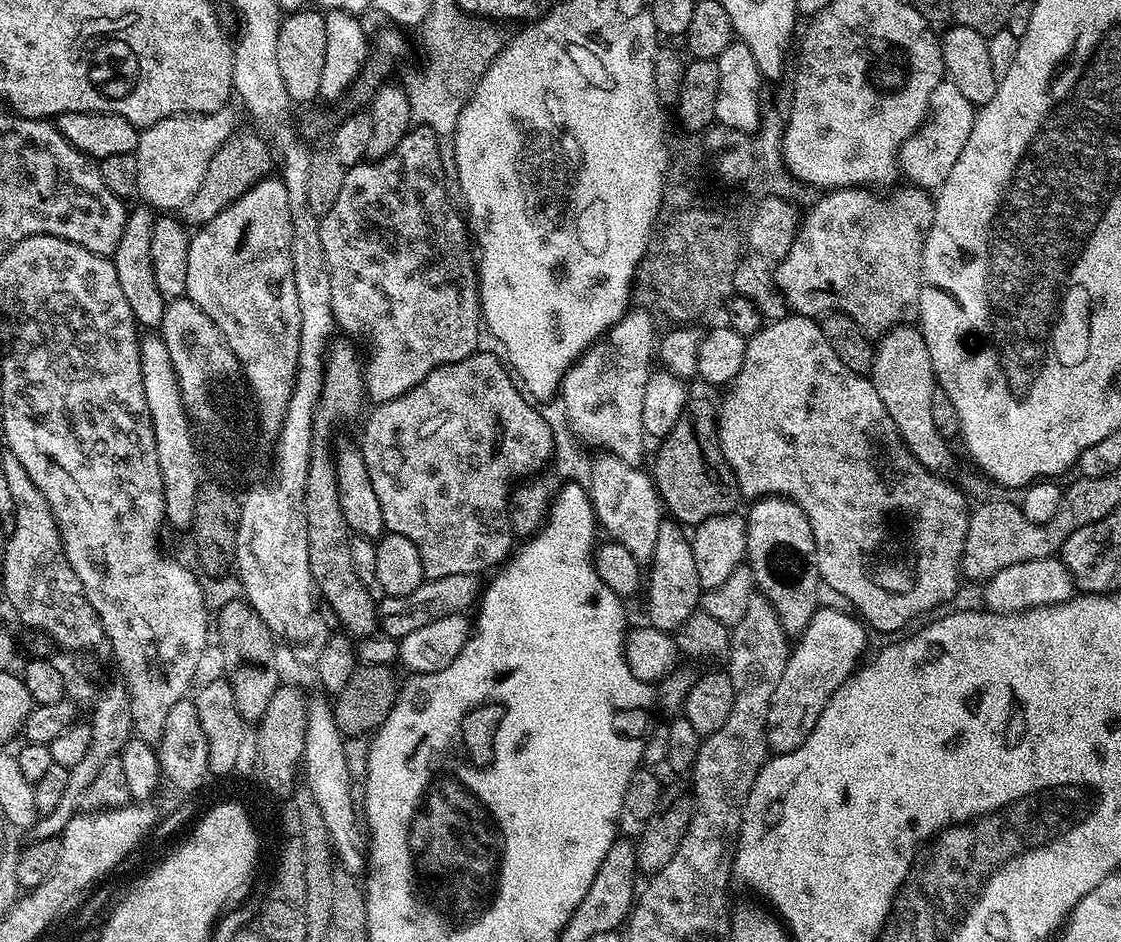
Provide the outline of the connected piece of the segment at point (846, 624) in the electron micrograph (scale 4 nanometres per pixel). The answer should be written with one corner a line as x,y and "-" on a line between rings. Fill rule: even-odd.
817,607
816,613
795,641
786,662
786,670
782,670
778,686
774,686
768,707
768,747
773,753
789,752
800,747
810,730
814,730
814,722
818,714
822,714
834,690
861,663
866,628
851,611
848,612

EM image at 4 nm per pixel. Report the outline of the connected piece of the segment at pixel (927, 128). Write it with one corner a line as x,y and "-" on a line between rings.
945,78
934,90
928,103
928,119
924,121
912,137
900,149
899,161
903,175
909,176
911,183
925,190
939,190
950,178
950,170
954,170
954,162
958,162
958,154
962,154
962,146
966,146
966,138
970,138
970,130
974,128
977,109
955,86
954,82

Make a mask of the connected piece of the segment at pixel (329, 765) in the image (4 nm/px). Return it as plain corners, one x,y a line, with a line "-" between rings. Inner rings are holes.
323,695
312,696
308,701
308,721
302,772
306,774
306,788
315,800
330,832
335,857
341,869
351,876
361,877
367,871
368,838
363,826
358,806
354,804
352,783
354,777
349,772
346,737
338,730
332,713
333,705
323,700

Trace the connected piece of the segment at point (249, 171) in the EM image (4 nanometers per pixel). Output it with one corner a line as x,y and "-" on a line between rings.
259,131
232,133
227,142
214,154
210,166
206,170
206,178
202,178
202,186
194,193
194,198
186,202
186,206
178,209
178,216
185,225
201,226
210,223
223,208
231,208
232,203
242,194
246,194
258,181
265,179
274,168
274,152
267,139

